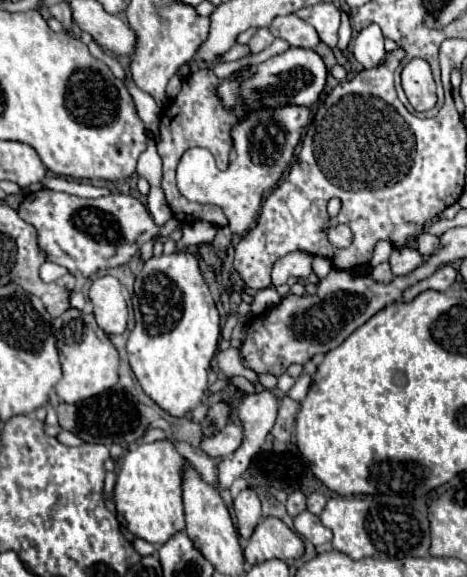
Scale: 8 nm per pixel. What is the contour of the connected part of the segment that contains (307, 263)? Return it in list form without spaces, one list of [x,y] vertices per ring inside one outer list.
[[[288,253],[274,263],[272,285],[284,285],[290,277],[308,277],[312,273],[312,255],[308,253]]]

